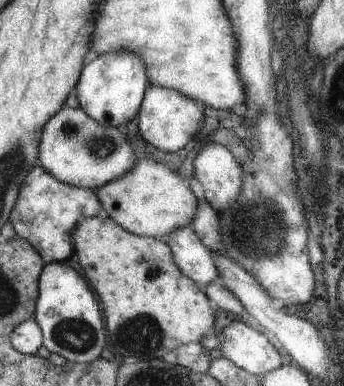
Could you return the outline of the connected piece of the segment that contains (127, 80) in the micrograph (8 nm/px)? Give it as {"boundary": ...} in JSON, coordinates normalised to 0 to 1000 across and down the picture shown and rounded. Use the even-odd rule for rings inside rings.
{"boundary":[[[314,132],[250,155],[235,181],[235,202],[221,218],[221,254],[259,303],[323,329],[381,329],[422,233],[430,228],[430,192],[410,148],[372,132]]]}

